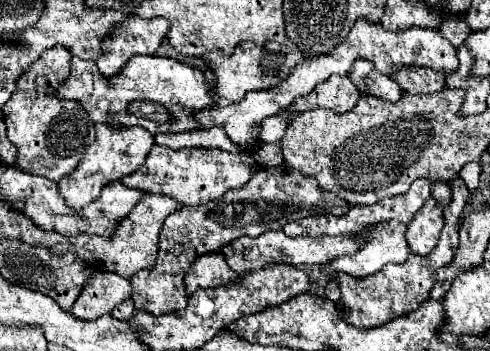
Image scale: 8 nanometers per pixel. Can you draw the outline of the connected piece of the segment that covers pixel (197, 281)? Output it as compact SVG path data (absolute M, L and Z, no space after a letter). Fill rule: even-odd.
M216 251L216 253L206 253L204 257L198 257L190 265L184 281L188 285L188 295L190 295L198 287L206 289L206 287L218 287L230 281L238 281L238 275L228 267L228 263L224 261L224 255Z

